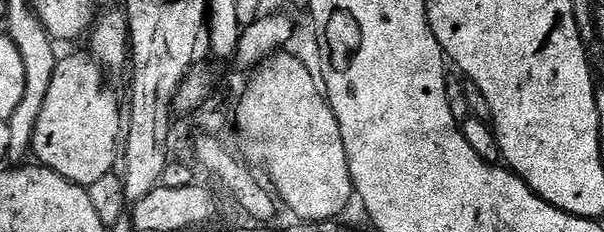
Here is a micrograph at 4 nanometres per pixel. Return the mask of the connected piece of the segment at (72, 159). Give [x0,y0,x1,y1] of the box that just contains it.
[33,58,122,188]

